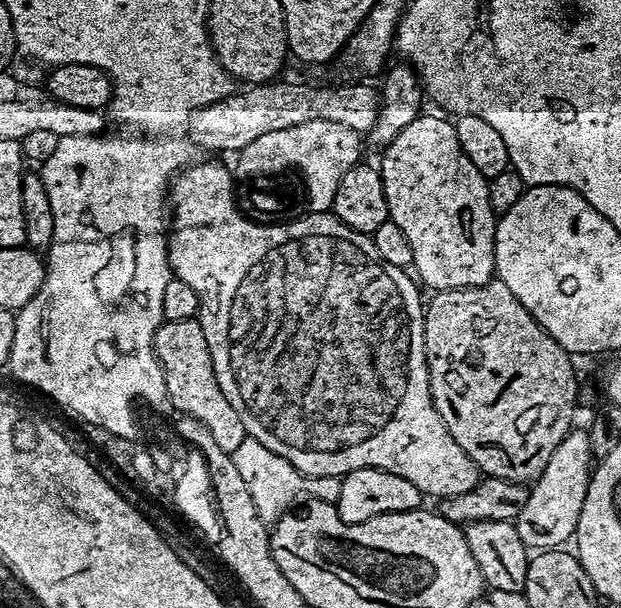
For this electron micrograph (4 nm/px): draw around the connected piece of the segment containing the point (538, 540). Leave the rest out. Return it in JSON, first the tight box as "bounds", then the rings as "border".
{"bounds":[514,429,594,551],"border":[[[573,429],[564,437],[562,444],[554,448],[546,468],[531,483],[526,508],[522,508],[522,512],[514,520],[518,536],[522,536],[522,544],[529,551],[555,550],[573,541],[593,469],[594,459],[587,433],[583,429]]]}

